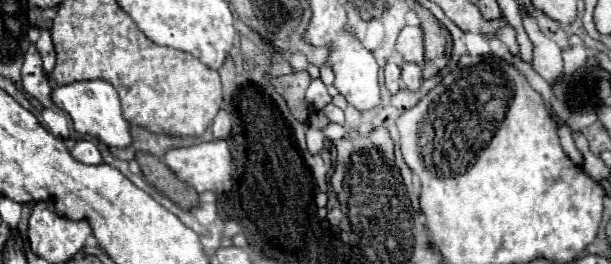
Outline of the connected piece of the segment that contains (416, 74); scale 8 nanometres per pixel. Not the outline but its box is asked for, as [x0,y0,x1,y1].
[401,62,421,92]

